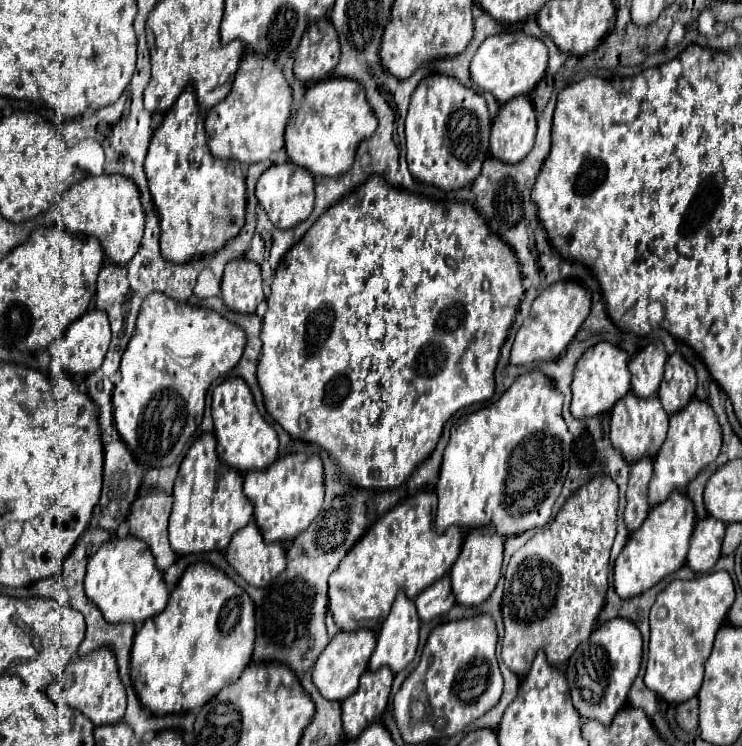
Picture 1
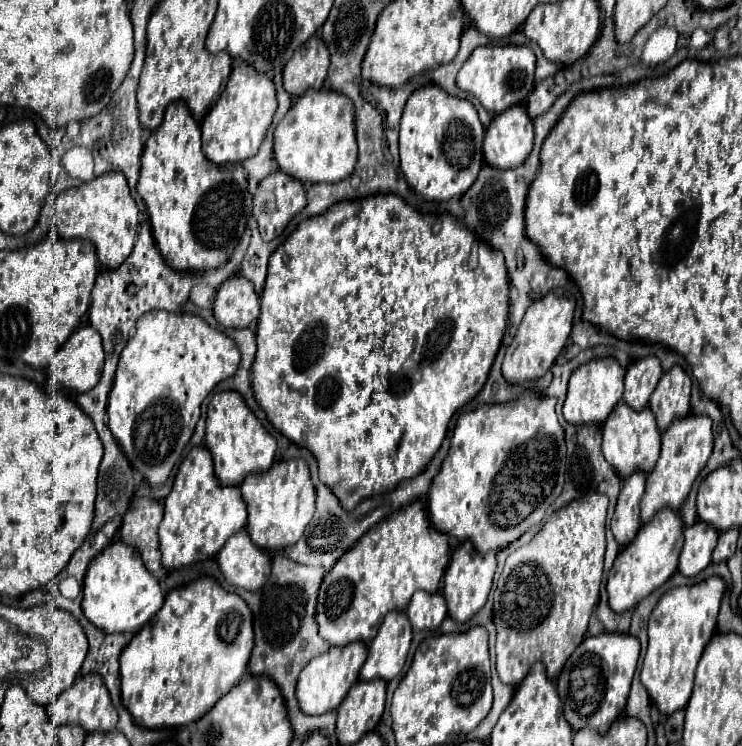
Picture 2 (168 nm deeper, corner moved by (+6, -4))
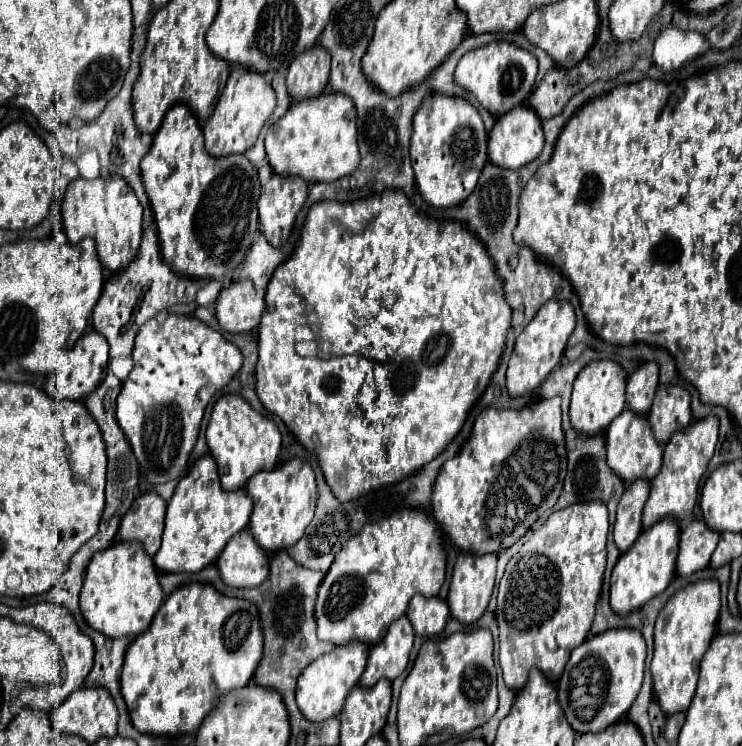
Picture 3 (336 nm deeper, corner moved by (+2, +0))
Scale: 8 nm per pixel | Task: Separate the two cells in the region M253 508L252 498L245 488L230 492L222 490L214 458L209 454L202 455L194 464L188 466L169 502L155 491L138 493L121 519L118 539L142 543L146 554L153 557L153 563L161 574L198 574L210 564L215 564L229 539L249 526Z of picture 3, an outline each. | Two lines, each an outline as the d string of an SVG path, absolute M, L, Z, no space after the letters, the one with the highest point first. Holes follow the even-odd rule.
M202 455L194 464L188 466L184 476L176 485L172 498L167 502L165 527L158 553L153 555L153 563L161 574L198 574L210 564L215 564L218 556L229 539L249 526L254 505L245 488L236 491L224 491L221 487L216 462L212 455Z
M155 491L138 493L121 519L118 539L142 543L146 554L153 557L160 550L166 511L167 501Z

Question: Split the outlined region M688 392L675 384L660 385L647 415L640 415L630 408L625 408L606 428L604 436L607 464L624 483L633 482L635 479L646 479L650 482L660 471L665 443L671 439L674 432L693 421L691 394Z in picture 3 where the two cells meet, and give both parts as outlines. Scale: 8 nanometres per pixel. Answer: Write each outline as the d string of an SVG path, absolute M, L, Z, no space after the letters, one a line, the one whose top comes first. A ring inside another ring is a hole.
M675 384L660 385L647 417L655 439L665 446L671 435L693 421L691 394Z
M625 408L611 421L604 436L607 447L607 464L624 483L633 482L635 479L646 479L650 482L660 471L664 446L655 439L647 415L640 415L630 408Z

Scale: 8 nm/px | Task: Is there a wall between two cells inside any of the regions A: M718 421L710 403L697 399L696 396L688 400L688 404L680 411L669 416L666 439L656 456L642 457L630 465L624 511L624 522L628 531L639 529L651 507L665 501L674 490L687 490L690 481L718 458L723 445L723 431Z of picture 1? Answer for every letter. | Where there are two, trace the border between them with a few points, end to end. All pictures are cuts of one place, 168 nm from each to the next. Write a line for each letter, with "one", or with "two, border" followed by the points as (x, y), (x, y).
A: two, border (653, 458), (652, 473), (647, 486), (647, 498), (651, 506)

